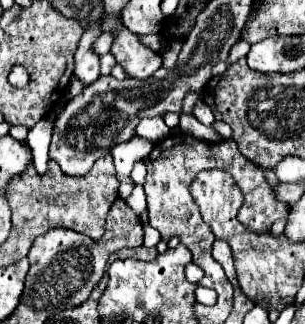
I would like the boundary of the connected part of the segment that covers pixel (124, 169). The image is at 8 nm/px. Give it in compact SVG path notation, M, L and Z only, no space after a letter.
M134 136L132 140L128 140L124 144L118 144L112 150L112 158L114 158L114 166L116 166L116 176L120 180L120 196L122 198L126 198L132 192L132 188L134 188L134 184L128 182L132 166L138 160L144 160L152 152L152 148L154 148L154 144L150 140L142 140L138 136Z

